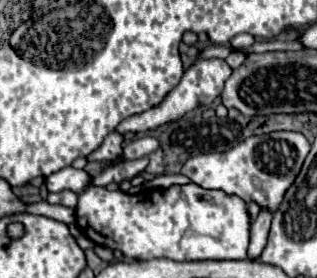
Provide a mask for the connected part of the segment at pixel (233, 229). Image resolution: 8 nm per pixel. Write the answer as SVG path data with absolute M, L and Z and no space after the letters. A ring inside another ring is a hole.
M196 183L182 187L168 187L152 191L152 201L146 193L126 195L120 191L110 191L106 187L90 187L78 197L76 223L80 231L96 245L110 249L120 249L130 259L154 259L164 257L172 261L224 261L224 259L246 259L248 239L250 239L250 217L246 203L236 195L226 195L222 191L208 191Z

